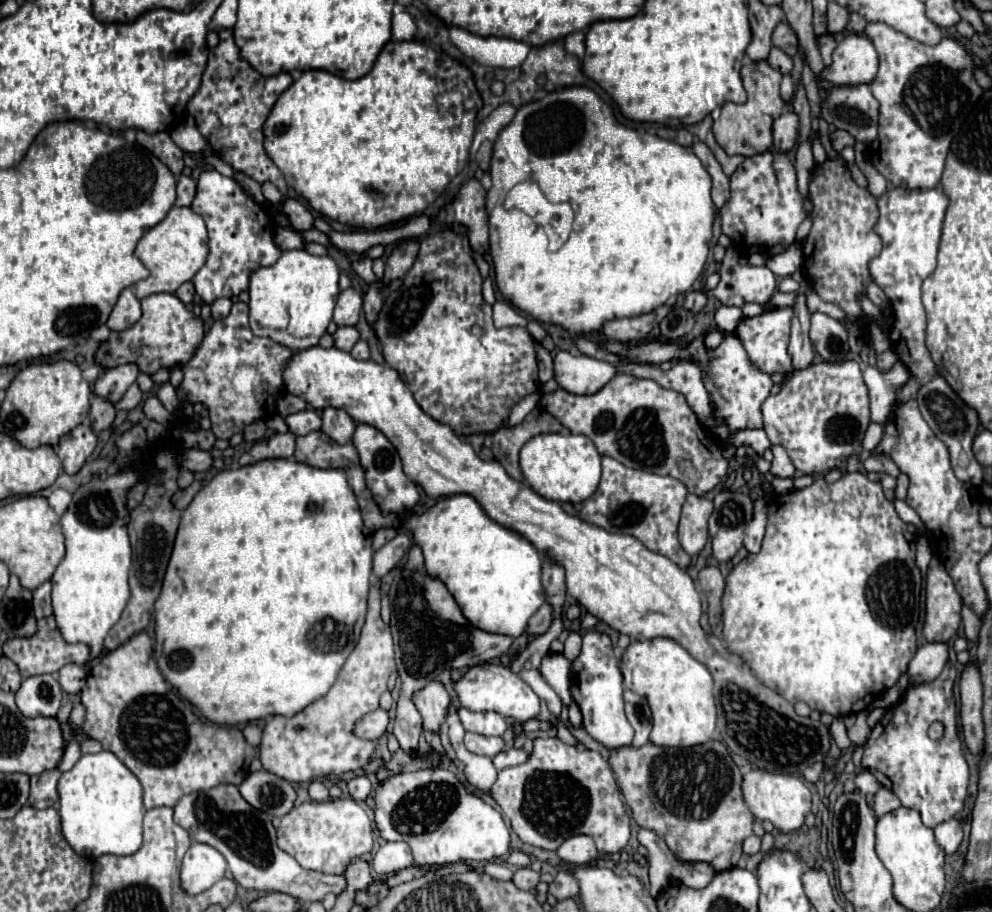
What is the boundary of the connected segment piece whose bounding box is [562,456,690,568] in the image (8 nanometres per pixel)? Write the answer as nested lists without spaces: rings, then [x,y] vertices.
[[[604,456],[602,458],[602,480],[588,500],[580,504],[562,504],[562,508],[568,514],[578,514],[586,522],[592,522],[608,532],[618,534],[630,534],[634,538],[640,538],[648,550],[660,552],[668,556],[672,562],[676,562],[680,568],[686,568],[690,564],[690,556],[682,550],[678,542],[678,520],[682,504],[688,496],[686,486],[672,478],[672,476],[658,476],[642,470],[628,468],[620,464],[614,458]]]

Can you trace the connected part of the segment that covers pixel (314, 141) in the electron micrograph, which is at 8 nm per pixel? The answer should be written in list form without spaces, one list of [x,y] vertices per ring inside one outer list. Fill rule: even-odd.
[[[390,40],[378,54],[372,72],[368,72],[364,78],[358,80],[344,80],[334,74],[328,74],[324,70],[306,70],[302,76],[278,98],[274,104],[266,124],[264,124],[264,148],[270,160],[280,168],[284,174],[289,187],[293,188],[296,194],[304,196],[310,206],[328,216],[330,220],[354,226],[354,228],[366,228],[374,230],[380,226],[388,226],[394,222],[400,222],[404,218],[410,218],[414,214],[422,214],[426,206],[430,206],[438,194],[442,194],[440,186],[446,186],[458,172],[466,165],[474,128],[476,128],[476,114],[480,110],[480,94],[476,94],[476,84],[472,82],[472,72],[452,60],[448,54],[438,54],[432,46],[410,40],[410,42],[396,42]]]

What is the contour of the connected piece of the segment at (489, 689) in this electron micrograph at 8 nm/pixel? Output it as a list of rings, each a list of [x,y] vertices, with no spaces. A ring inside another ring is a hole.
[[[478,664],[472,666],[458,682],[454,682],[454,690],[464,708],[472,712],[498,712],[504,718],[516,718],[518,722],[526,722],[536,718],[540,712],[540,698],[532,692],[532,688],[520,680],[510,668],[502,664]]]

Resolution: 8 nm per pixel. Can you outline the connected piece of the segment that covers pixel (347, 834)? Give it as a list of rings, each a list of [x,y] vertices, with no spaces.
[[[334,798],[326,802],[306,802],[292,808],[286,816],[274,818],[280,850],[294,856],[302,866],[326,874],[340,874],[362,854],[372,852],[372,822],[364,808],[352,798]]]

